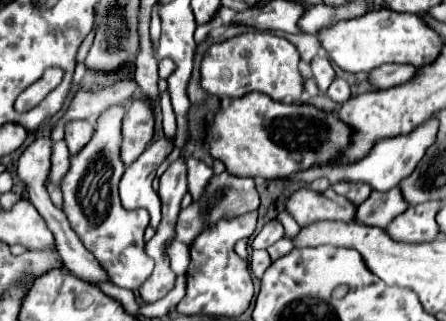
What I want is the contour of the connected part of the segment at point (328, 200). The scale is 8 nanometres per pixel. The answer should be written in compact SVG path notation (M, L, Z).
M305 187L295 191L287 201L287 211L301 227L323 219L353 221L355 217L355 205L347 203L341 195L335 195L331 187L323 193L315 193Z

